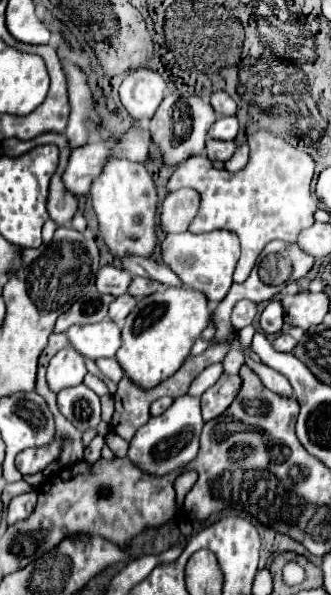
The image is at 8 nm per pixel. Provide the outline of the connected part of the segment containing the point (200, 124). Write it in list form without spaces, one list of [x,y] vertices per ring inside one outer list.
[[[175,94],[167,96],[157,108],[155,116],[151,118],[151,128],[149,128],[151,140],[163,156],[163,164],[175,168],[187,158],[203,154],[207,130],[215,120],[217,120],[217,114],[213,114],[213,108],[209,106],[209,102],[195,96],[175,96]]]

